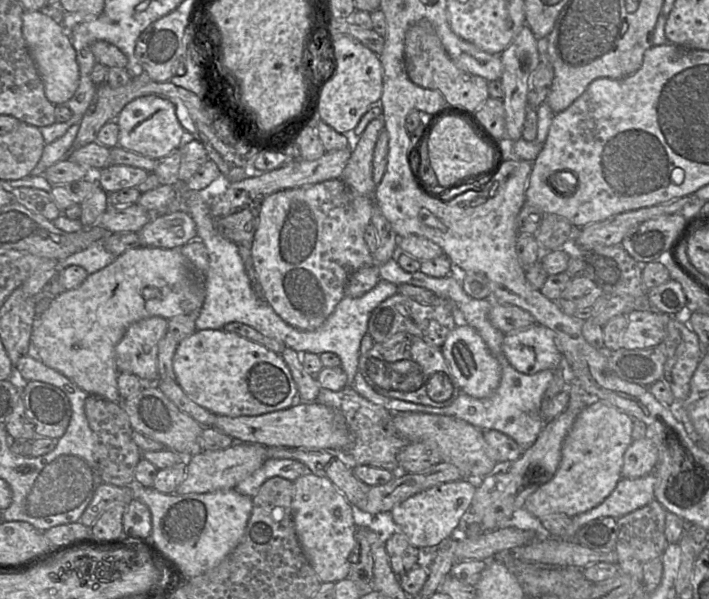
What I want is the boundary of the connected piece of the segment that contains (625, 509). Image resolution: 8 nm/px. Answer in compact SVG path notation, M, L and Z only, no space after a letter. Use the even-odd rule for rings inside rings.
M653 472L636 479L628 479L622 477L617 483L612 493L607 498L605 498L603 502L601 502L599 505L595 506L594 508L592 508L587 512L571 517L571 524L567 529L566 535L563 538L558 538L558 539L574 540L578 530L582 526L584 526L585 524L587 524L588 522L594 519L604 518L604 517L611 517L614 519L618 519L628 513L631 513L641 507L644 507L645 505L655 500L654 489L656 482L657 479Z

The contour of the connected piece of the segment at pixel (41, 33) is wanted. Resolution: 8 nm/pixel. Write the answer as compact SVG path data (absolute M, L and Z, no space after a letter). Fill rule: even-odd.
M24 11L22 15L22 34L44 83L47 99L55 106L66 104L79 85L76 52L71 44L68 31L63 25L56 23L41 11Z

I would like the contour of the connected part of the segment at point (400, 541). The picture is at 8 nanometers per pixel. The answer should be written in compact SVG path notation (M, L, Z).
M397 530L386 542L390 567L397 577L418 565L419 549L409 543L406 536Z

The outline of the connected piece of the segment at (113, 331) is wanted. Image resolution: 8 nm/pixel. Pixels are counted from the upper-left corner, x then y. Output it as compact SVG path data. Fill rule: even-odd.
M137 247L123 252L105 268L89 274L76 288L64 290L53 297L47 309L36 316L30 336L31 352L44 365L61 373L88 395L111 402L121 402L117 386L117 343L134 322L160 316L167 320L189 313L199 315L206 297L205 282L192 270L180 249Z

